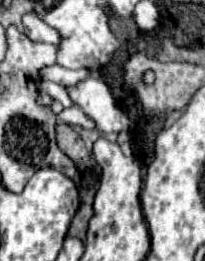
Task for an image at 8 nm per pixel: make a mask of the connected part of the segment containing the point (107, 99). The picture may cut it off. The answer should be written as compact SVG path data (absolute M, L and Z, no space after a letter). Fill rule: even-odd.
M87 79L75 87L69 87L69 97L77 107L85 111L85 115L89 115L97 123L99 131L119 133L129 127L129 117L123 115L121 109L117 109L113 95L107 89L109 87L105 81Z

